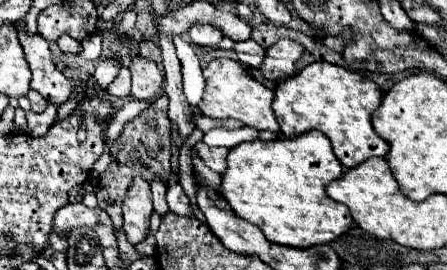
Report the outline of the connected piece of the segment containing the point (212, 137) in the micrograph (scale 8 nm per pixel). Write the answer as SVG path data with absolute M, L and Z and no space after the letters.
M251 127L251 137L247 137L247 129L213 129L213 131L207 131L205 137L203 137L203 143L207 143L209 147L235 147L243 141L255 141L257 139L257 129Z

